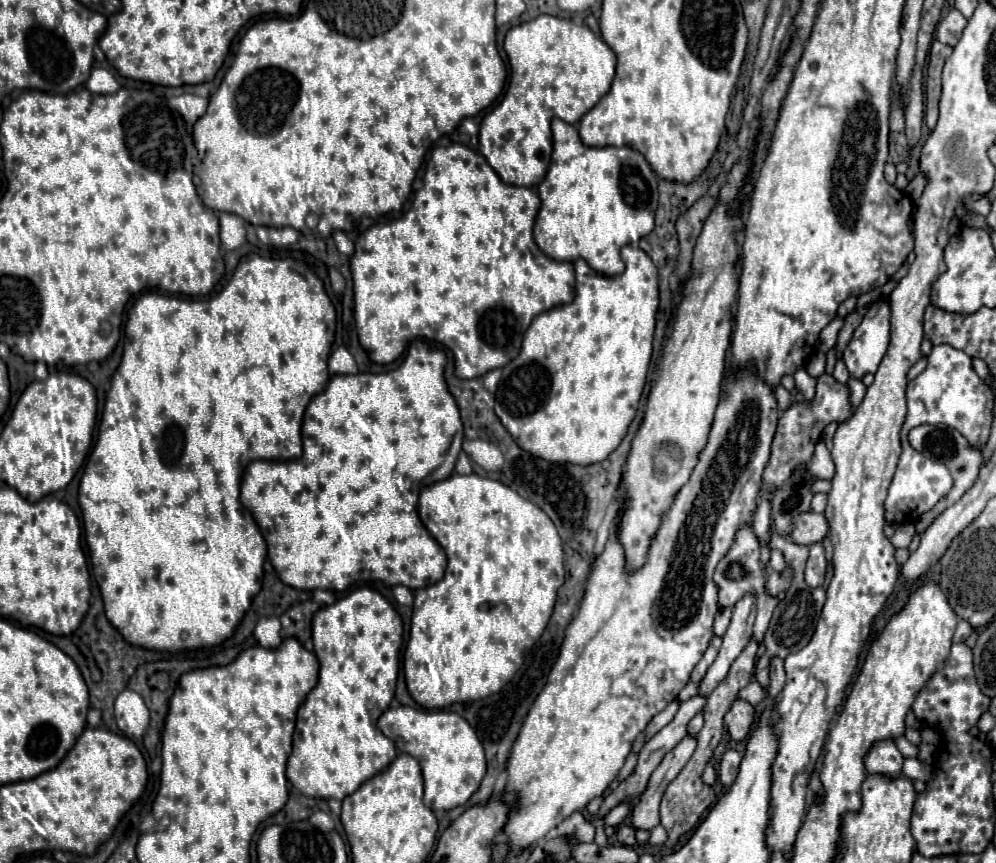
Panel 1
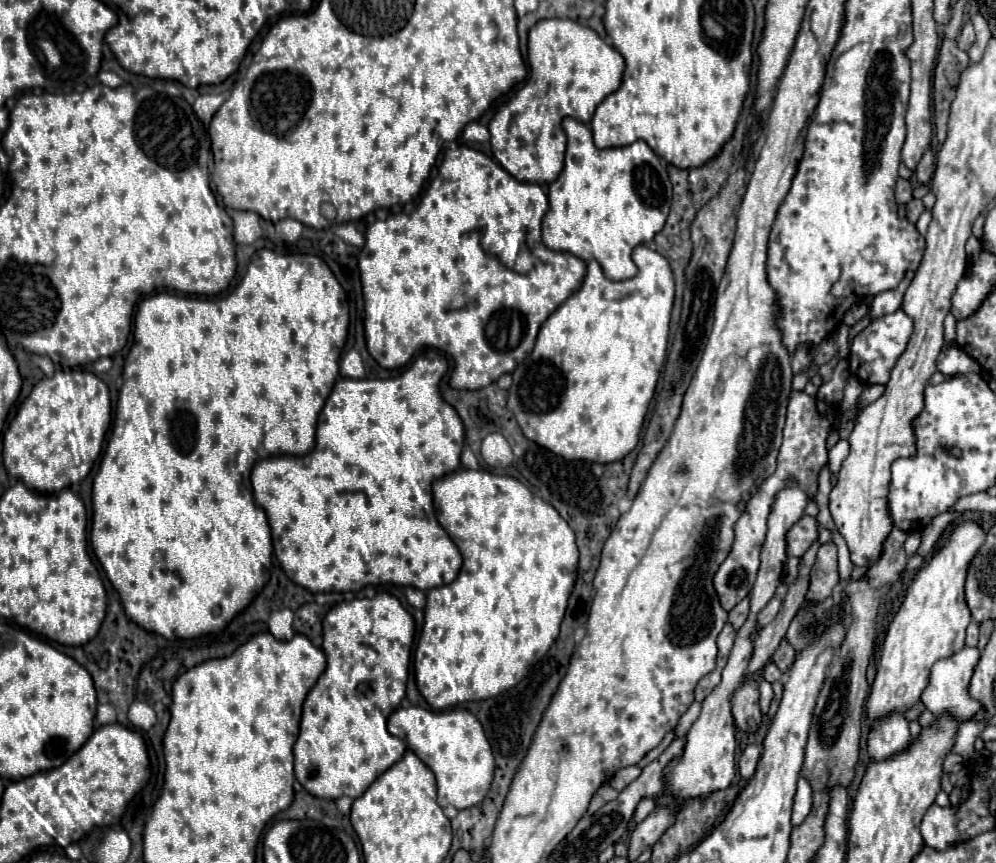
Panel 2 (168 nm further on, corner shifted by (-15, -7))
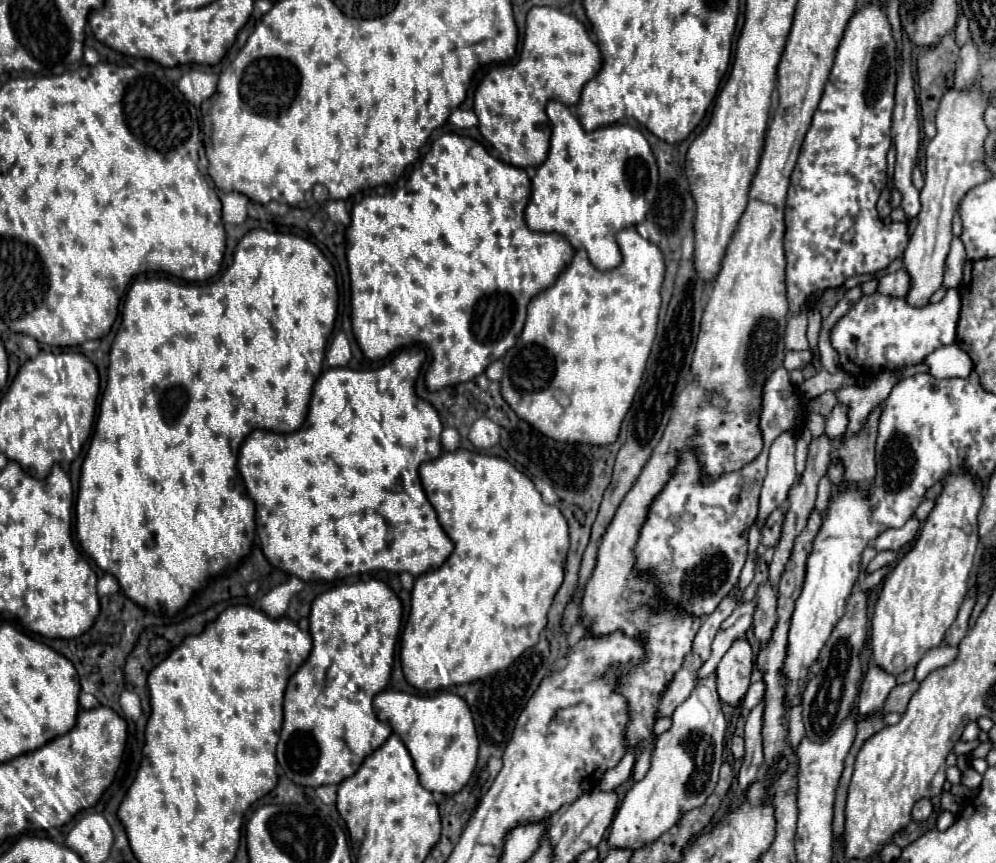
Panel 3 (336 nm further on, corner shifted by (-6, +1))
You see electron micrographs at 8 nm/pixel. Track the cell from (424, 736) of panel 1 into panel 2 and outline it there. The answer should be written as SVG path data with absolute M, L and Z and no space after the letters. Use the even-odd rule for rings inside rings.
M399 706L387 718L387 730L393 736L403 738L407 748L435 774L439 806L445 808L451 804L457 810L465 810L483 802L491 788L495 760L479 720L469 710L453 708L437 712L421 706Z

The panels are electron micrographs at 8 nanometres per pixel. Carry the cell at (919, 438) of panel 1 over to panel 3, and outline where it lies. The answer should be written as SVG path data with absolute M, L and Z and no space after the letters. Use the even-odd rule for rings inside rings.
M884 550L884 552L878 552L876 554L876 558L868 564L868 568L866 568L866 572L870 574L870 572L874 572L874 570L878 570L880 566L884 566L884 564L890 564L890 562L894 562L896 560L896 556L898 556L898 552L896 550Z

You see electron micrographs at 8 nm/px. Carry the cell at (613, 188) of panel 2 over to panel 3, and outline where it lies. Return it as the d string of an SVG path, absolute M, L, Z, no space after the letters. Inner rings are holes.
M548 102L546 114L550 122L554 122L550 152L532 180L532 196L526 206L526 224L534 232L556 232L566 236L574 250L582 248L588 252L590 262L598 270L612 270L622 262L616 234L624 228L640 224L658 192L658 166L650 144L644 134L628 122L618 122L588 134L562 102Z

